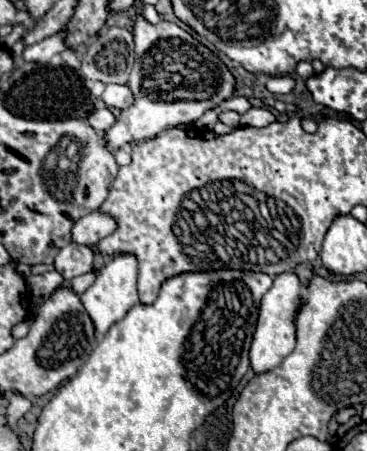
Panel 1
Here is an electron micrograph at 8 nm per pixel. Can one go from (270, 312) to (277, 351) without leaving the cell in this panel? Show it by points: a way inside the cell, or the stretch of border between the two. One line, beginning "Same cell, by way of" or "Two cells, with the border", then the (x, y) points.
Same cell, by way of (265, 334)

